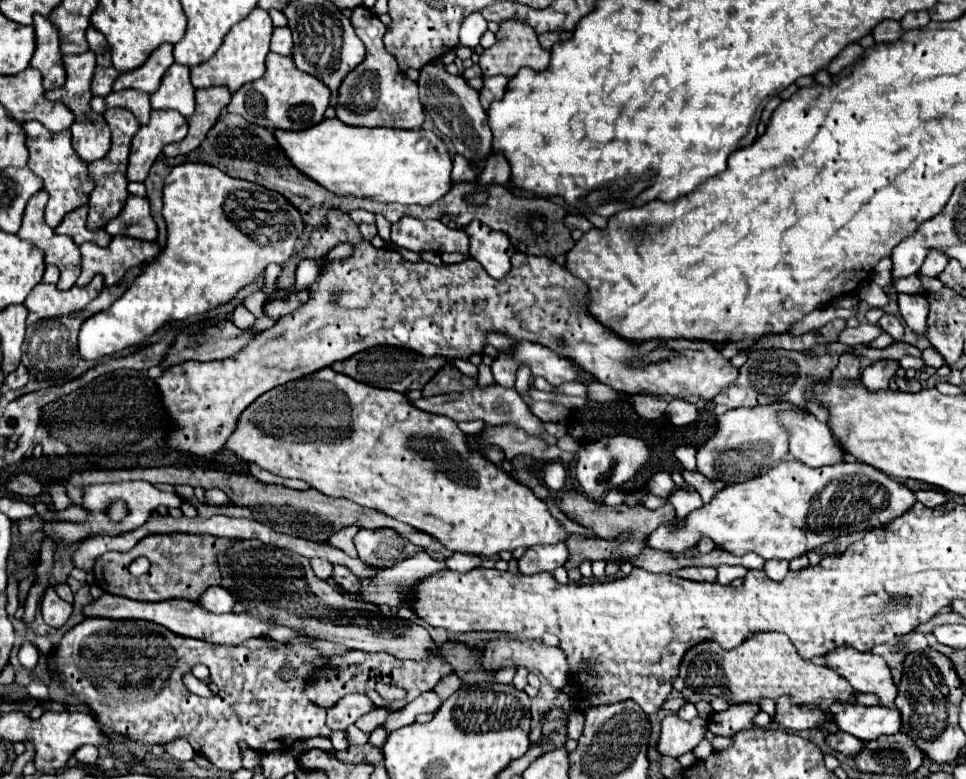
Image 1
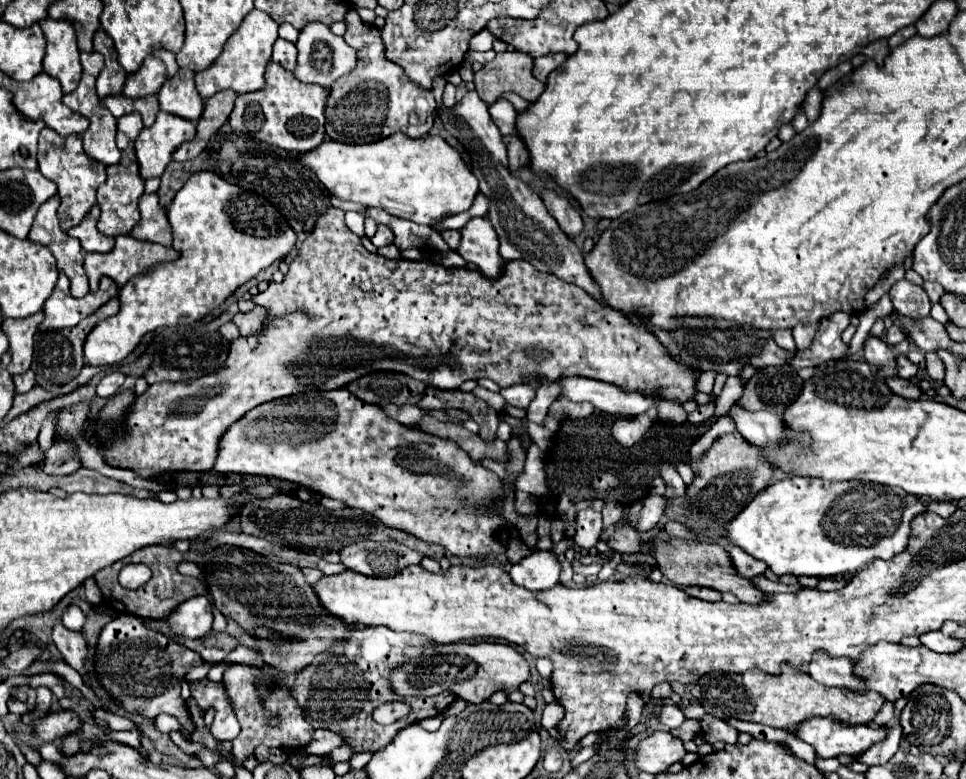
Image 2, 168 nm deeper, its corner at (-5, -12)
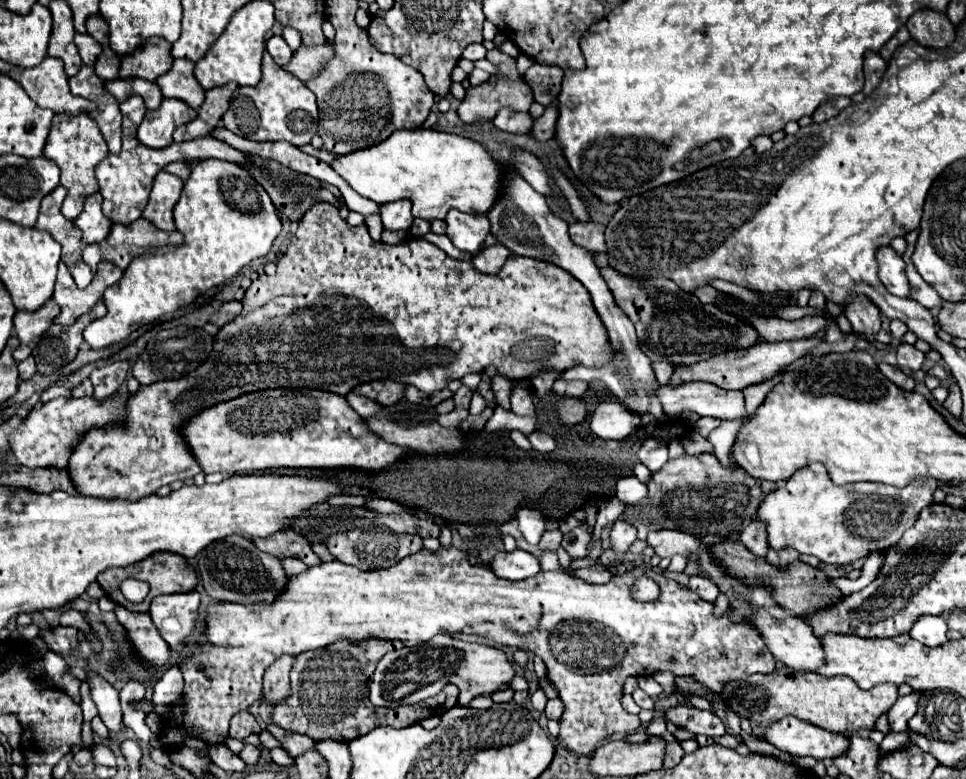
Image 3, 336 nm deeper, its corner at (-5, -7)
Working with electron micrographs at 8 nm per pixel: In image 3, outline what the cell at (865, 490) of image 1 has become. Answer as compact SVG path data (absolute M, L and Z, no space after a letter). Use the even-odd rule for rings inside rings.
M812 463L794 473L786 485L766 495L758 509L758 517L768 521L770 547L792 547L824 563L846 565L878 549L896 545L902 533L916 523L920 511L934 503L936 487L938 483L932 477L916 479L904 489L884 489L882 483L834 485L824 465ZM886 499L890 505L886 505Z

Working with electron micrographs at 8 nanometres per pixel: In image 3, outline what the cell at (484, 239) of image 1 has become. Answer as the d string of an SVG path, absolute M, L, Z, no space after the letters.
M450 209L444 221L448 225L446 235L458 249L470 253L478 253L482 249L484 237L490 231L490 223L484 215L468 215L458 209Z

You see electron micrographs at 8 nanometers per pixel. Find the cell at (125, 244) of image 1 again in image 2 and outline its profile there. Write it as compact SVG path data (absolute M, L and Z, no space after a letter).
M118 236L112 252L108 252L108 254L86 254L84 256L84 270L86 270L88 280L90 280L90 292L98 290L98 282L102 276L112 278L116 282L116 286L122 288L132 276L146 272L150 266L154 266L158 262L172 262L176 256L178 254L172 248L152 244L152 242L138 242L136 238L130 238L130 236Z

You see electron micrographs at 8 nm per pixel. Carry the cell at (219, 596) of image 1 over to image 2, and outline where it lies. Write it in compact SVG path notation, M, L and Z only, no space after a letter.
M196 596L192 600L186 600L182 606L178 606L166 620L154 620L150 628L166 634L182 634L186 638L200 638L212 630L214 622L214 612L212 612L212 602L206 596Z

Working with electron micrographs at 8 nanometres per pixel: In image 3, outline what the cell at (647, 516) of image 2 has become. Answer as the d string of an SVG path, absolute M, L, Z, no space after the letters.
M618 519L610 529L610 549L616 553L628 551L628 547L636 541L636 529L626 523L626 519Z

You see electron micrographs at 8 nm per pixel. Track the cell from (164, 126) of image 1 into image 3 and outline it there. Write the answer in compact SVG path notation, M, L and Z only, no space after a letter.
M164 99L154 111L148 111L138 127L138 139L146 147L162 149L172 143L172 133L178 125L184 125L198 117L196 109L188 109L184 101Z

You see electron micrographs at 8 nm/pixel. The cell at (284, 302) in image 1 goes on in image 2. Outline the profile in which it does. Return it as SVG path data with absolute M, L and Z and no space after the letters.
M256 306L254 310L250 310L246 314L238 312L234 316L234 324L240 328L242 336L260 334L260 330L264 328L264 322L268 322L268 310L264 310L262 306Z

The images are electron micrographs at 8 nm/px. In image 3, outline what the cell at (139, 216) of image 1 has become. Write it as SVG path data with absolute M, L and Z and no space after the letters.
M160 171L154 179L154 185L152 185L152 193L150 193L150 201L144 209L144 217L148 221L152 221L156 227L164 229L164 231L172 231L174 229L174 219L172 219L172 209L180 197L180 191L182 191L182 179L172 175L172 173L166 173L166 171Z

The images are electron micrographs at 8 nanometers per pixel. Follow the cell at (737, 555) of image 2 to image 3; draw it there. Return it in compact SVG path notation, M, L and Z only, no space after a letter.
M754 517L750 521L750 525L742 531L740 541L758 557L764 557L768 551L768 539L766 539L766 529L764 529L764 521L758 521L758 517Z

